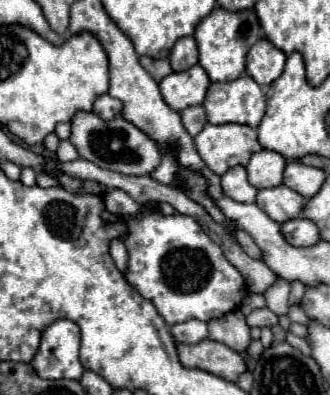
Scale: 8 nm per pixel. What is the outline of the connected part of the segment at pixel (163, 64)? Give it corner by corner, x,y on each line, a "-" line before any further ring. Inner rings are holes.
141,57
141,65
151,73
155,83
161,83
165,75
169,75
173,69
167,59
151,59
151,57

